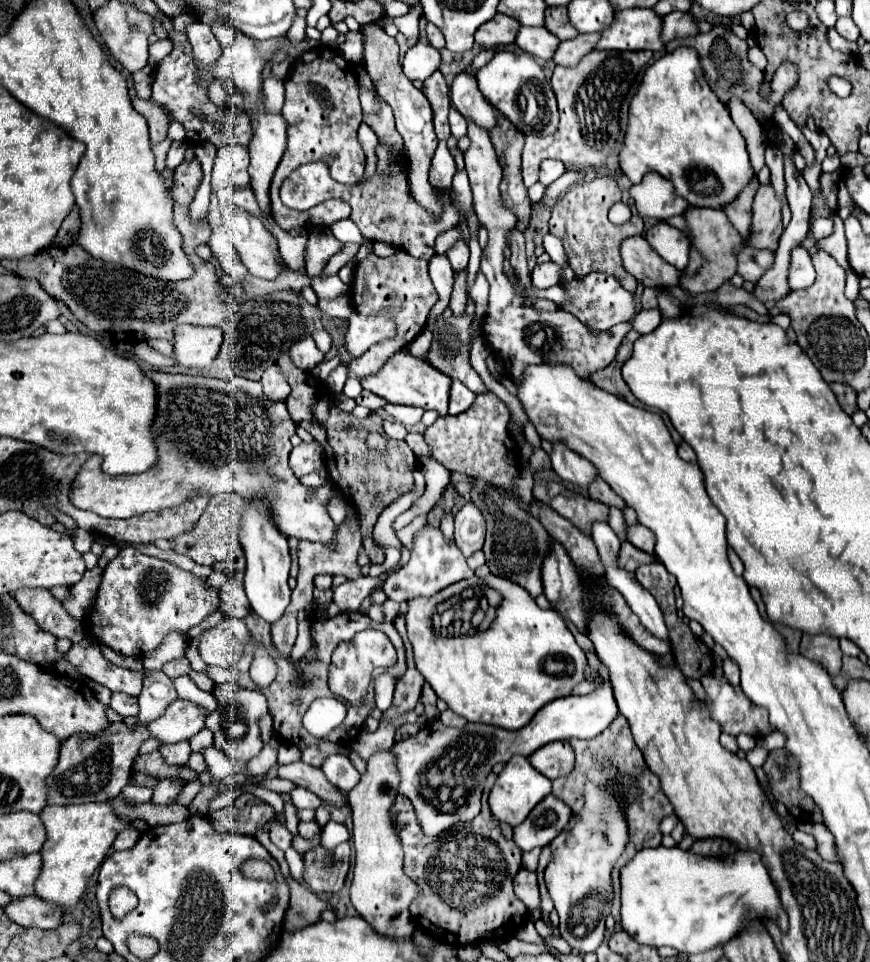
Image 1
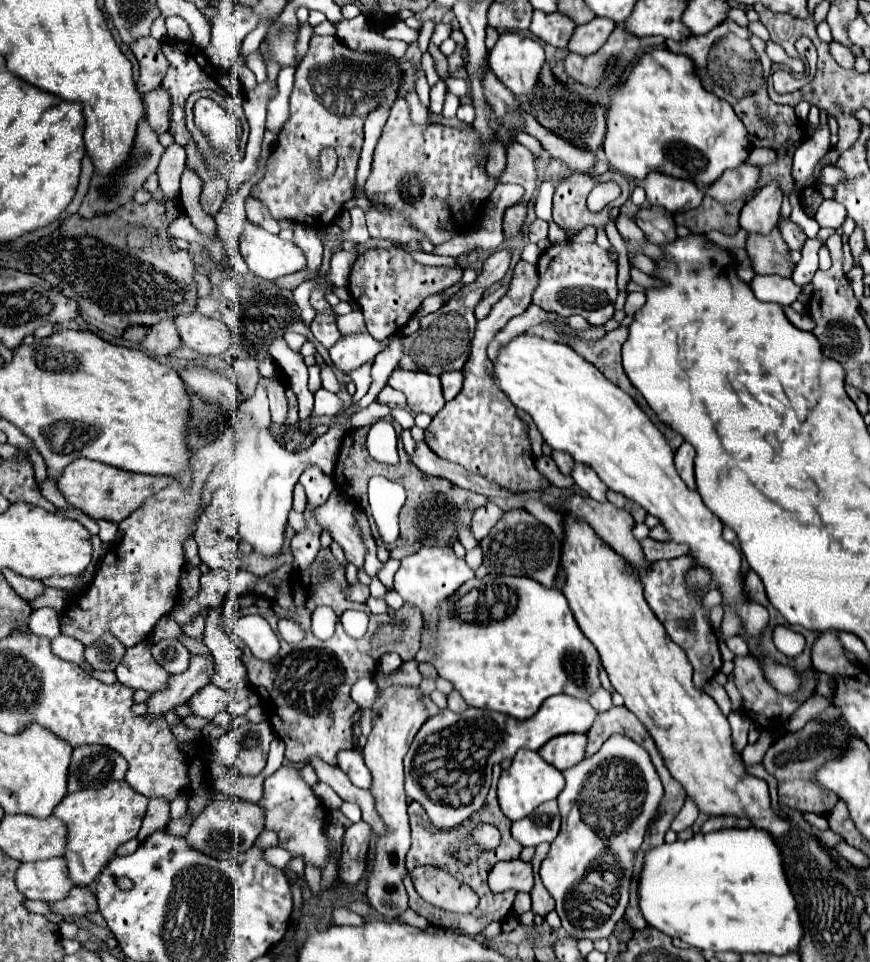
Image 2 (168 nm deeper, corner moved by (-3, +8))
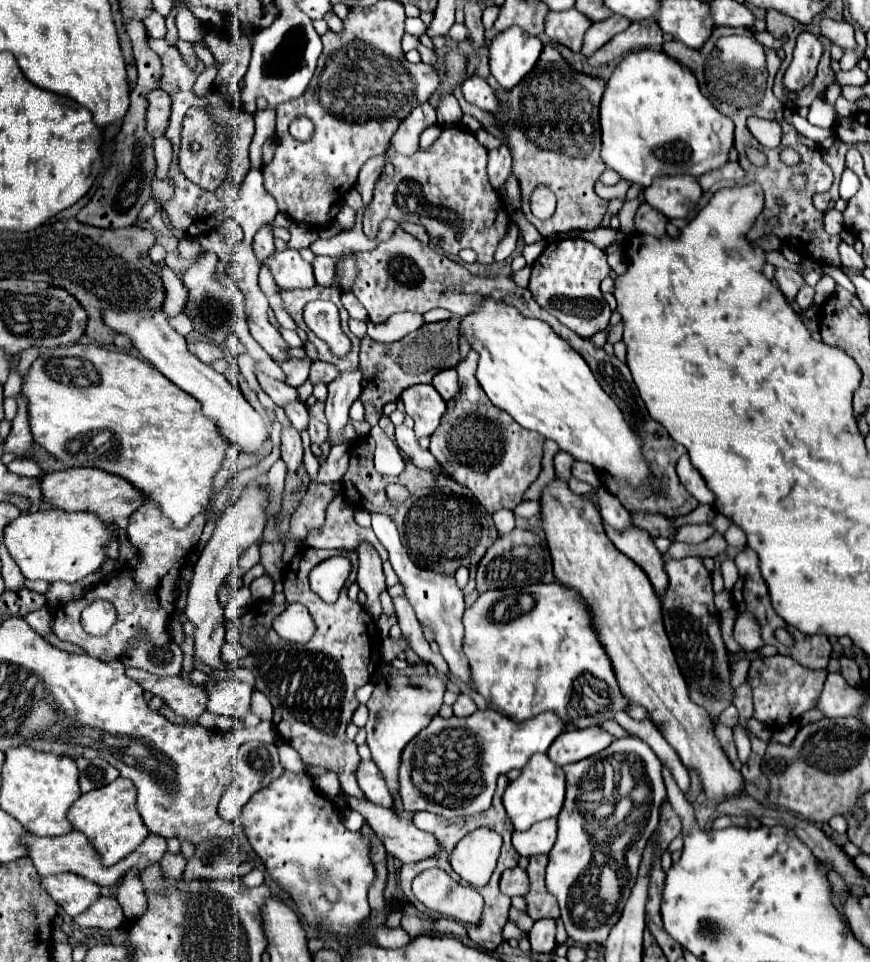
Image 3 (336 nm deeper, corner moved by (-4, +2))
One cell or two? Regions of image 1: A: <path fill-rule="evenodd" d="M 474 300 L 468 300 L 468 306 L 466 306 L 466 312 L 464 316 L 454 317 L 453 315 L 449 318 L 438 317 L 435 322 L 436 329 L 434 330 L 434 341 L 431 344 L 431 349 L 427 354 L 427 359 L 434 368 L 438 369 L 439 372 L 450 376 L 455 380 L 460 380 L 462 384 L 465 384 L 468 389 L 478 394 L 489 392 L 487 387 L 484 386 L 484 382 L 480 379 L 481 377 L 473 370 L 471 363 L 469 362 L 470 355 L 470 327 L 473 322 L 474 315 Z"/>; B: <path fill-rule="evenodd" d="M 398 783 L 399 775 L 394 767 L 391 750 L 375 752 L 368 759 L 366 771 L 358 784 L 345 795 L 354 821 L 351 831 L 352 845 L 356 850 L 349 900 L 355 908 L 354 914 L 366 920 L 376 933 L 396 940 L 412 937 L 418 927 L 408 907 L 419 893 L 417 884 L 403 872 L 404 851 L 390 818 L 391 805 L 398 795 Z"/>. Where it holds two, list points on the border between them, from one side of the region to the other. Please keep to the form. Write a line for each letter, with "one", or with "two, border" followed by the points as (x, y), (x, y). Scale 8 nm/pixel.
A: one
B: one

